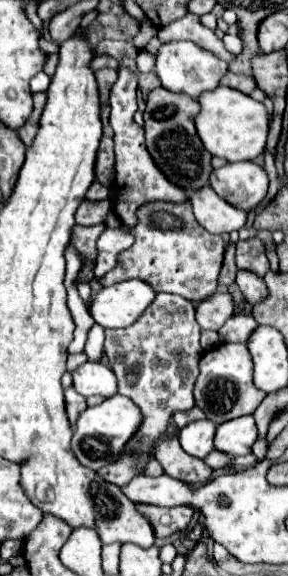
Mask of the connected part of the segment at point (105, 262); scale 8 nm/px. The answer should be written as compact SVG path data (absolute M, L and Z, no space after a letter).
M106 226L96 242L97 257L94 267L95 278L103 277L116 266L116 258L122 250L130 248L134 244L134 236L130 232L124 232L122 226L110 228Z

